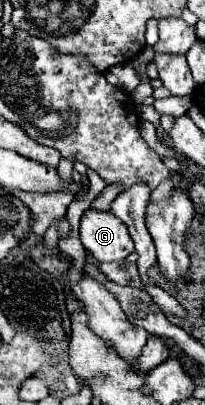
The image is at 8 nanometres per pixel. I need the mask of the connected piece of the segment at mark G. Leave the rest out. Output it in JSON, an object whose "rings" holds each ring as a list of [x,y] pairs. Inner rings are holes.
{"rings":[[[84,212],[80,222],[80,240],[98,262],[122,262],[134,252],[134,242],[126,224],[110,212]]]}

